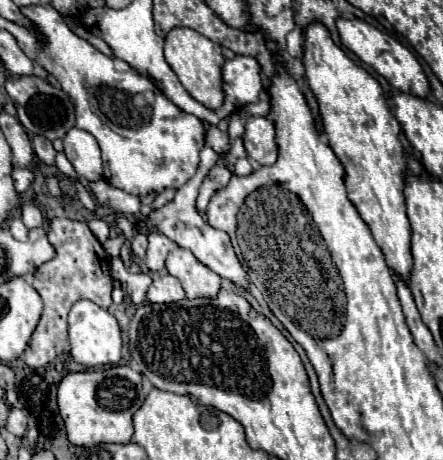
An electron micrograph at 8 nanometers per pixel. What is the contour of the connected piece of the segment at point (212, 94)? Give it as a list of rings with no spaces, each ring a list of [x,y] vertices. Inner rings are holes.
[[[172,28],[166,36],[164,56],[170,68],[176,72],[182,86],[192,94],[192,98],[196,98],[208,108],[218,108],[222,104],[224,94],[222,94],[222,74],[220,72],[222,72],[224,56],[222,56],[220,44],[212,42],[210,38],[198,34],[192,28]]]

